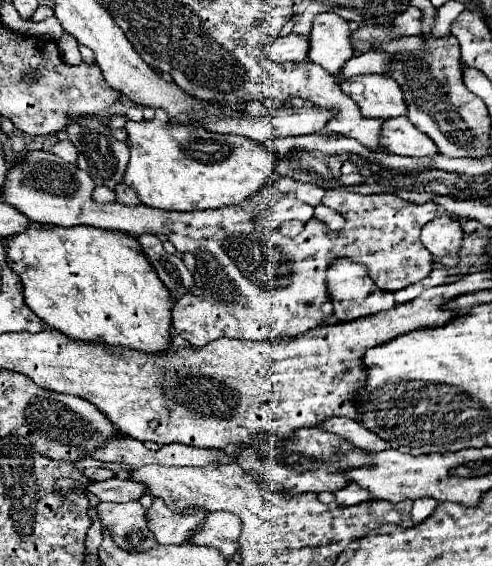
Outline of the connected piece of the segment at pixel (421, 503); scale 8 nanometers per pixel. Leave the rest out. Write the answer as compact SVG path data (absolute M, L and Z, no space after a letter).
M418 498L414 502L414 508L412 508L412 522L418 524L422 522L424 518L428 518L432 514L432 510L436 508L436 502L434 498Z

